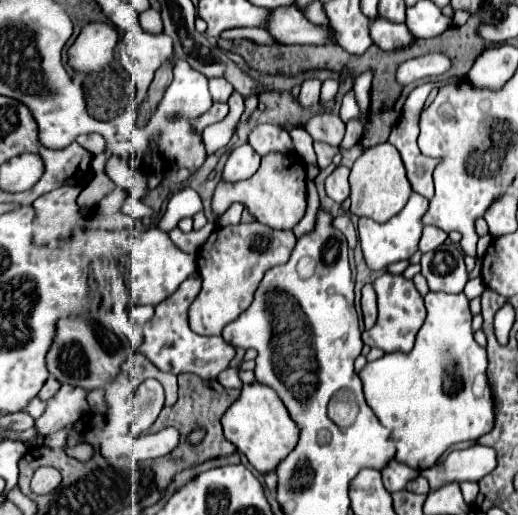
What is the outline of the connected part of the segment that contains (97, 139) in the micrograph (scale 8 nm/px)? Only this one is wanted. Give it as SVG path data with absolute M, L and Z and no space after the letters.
M98 133L80 135L80 137L76 137L76 143L80 143L84 149L88 149L92 155L98 155L104 151L104 137L100 137Z

